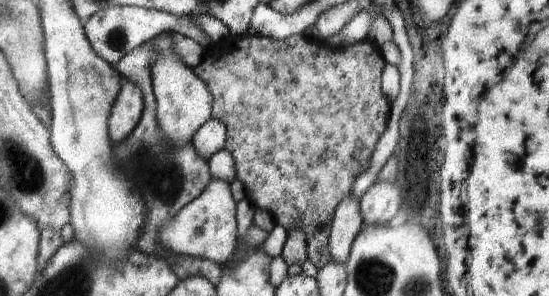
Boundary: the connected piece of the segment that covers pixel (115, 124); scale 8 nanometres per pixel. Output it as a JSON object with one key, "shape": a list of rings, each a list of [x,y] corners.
{"shape":[[[122,77],[122,88],[108,116],[108,133],[112,144],[122,142],[138,126],[144,110],[142,92],[130,80]]]}

